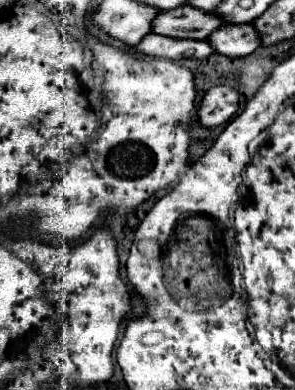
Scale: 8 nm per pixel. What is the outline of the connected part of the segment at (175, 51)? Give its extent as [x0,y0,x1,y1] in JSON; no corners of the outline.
[136,34,214,60]

